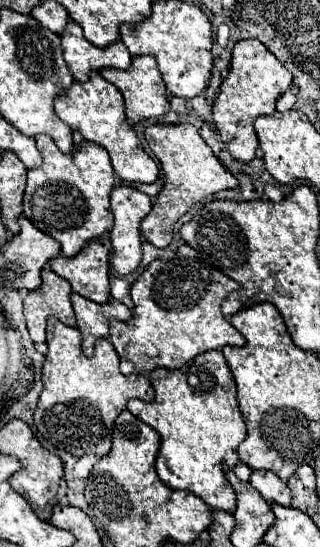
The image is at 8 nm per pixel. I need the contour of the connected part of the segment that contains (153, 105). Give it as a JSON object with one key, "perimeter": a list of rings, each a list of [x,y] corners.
{"perimeter":[[[135,56],[131,60],[131,66],[127,70],[117,68],[101,68],[99,74],[117,86],[117,90],[125,98],[125,116],[129,122],[141,122],[141,120],[157,120],[159,116],[169,112],[169,100],[167,100],[167,88],[163,84],[163,78],[159,74],[159,68],[155,64],[153,56]]]}

